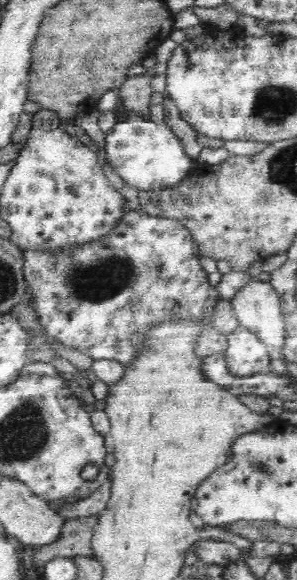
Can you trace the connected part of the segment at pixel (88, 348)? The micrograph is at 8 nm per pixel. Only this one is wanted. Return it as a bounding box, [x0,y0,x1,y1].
[21,207,228,367]

